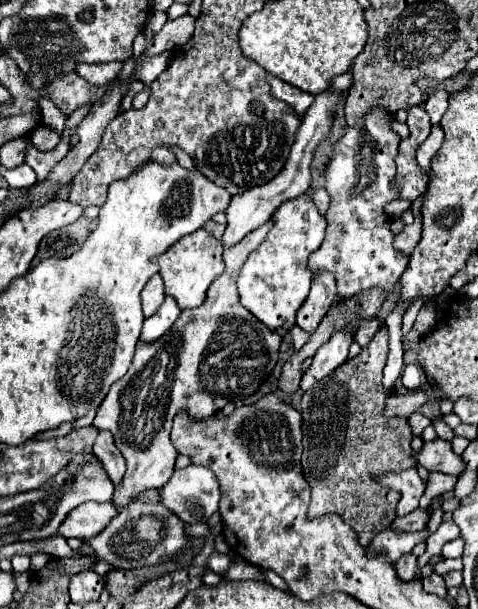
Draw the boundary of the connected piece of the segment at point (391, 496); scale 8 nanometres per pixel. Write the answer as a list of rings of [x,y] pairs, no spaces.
[[[382,322],[380,332],[376,332],[376,338],[368,342],[362,352],[346,360],[332,376],[320,380],[314,384],[312,390],[304,392],[302,396],[302,474],[312,490],[312,500],[308,506],[308,520],[314,520],[324,514],[338,514],[344,518],[344,522],[356,530],[358,542],[362,546],[370,546],[376,534],[386,530],[390,522],[396,518],[396,504],[400,500],[398,492],[386,490],[380,484],[376,484],[374,476],[380,472],[400,472],[412,468],[412,432],[408,428],[406,420],[400,418],[386,418],[384,416],[384,400],[388,398],[388,392],[382,388],[382,368],[388,358],[388,326]]]

